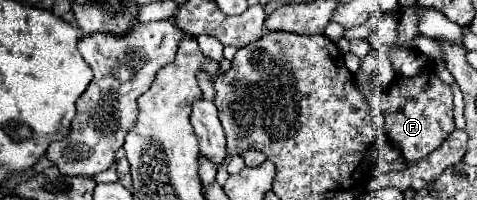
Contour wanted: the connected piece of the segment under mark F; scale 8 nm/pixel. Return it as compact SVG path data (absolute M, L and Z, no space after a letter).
M426 64L416 78L394 80L382 100L382 114L386 118L390 142L398 146L402 156L410 162L422 160L424 156L434 152L446 140L446 136L456 130L452 116L452 90L434 74L430 64Z

